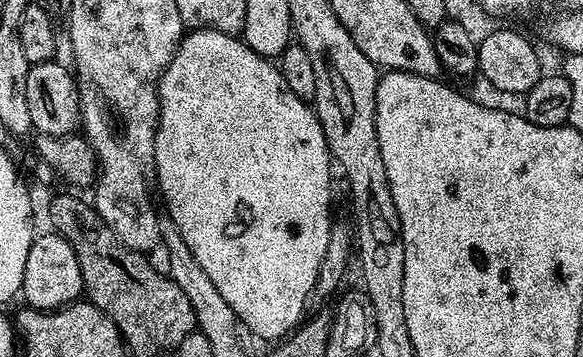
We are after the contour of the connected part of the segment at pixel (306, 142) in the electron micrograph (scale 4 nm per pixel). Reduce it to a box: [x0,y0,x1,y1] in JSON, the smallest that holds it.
[153,28,333,341]

